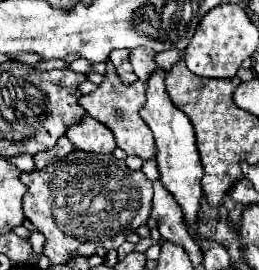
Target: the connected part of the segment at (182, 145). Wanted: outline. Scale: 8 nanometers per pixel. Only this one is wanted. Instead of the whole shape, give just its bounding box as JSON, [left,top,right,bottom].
[141,67,203,229]

